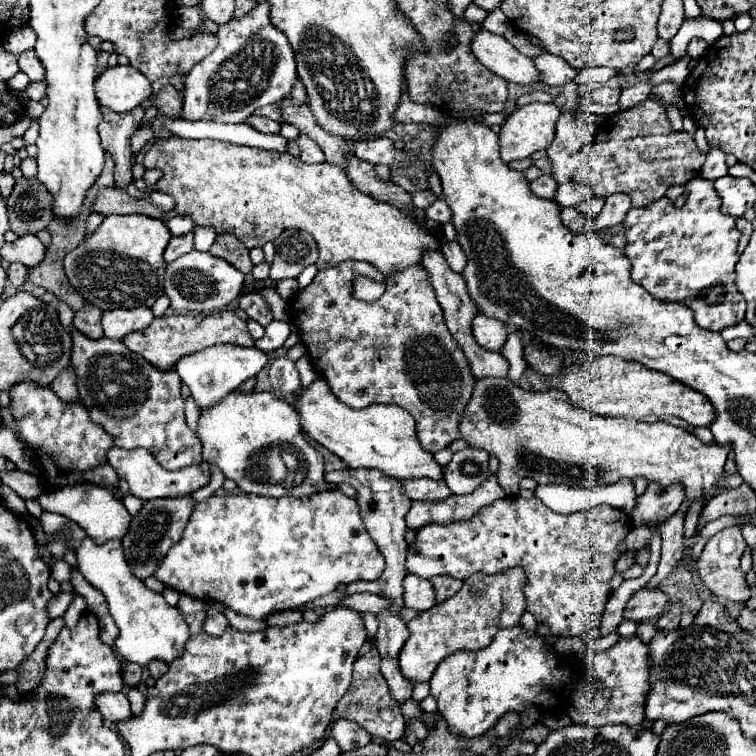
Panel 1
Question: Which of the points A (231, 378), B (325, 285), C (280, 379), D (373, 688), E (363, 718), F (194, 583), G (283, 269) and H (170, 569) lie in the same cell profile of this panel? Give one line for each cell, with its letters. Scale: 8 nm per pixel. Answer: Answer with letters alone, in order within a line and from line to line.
A
B
C
D E
F H
G

